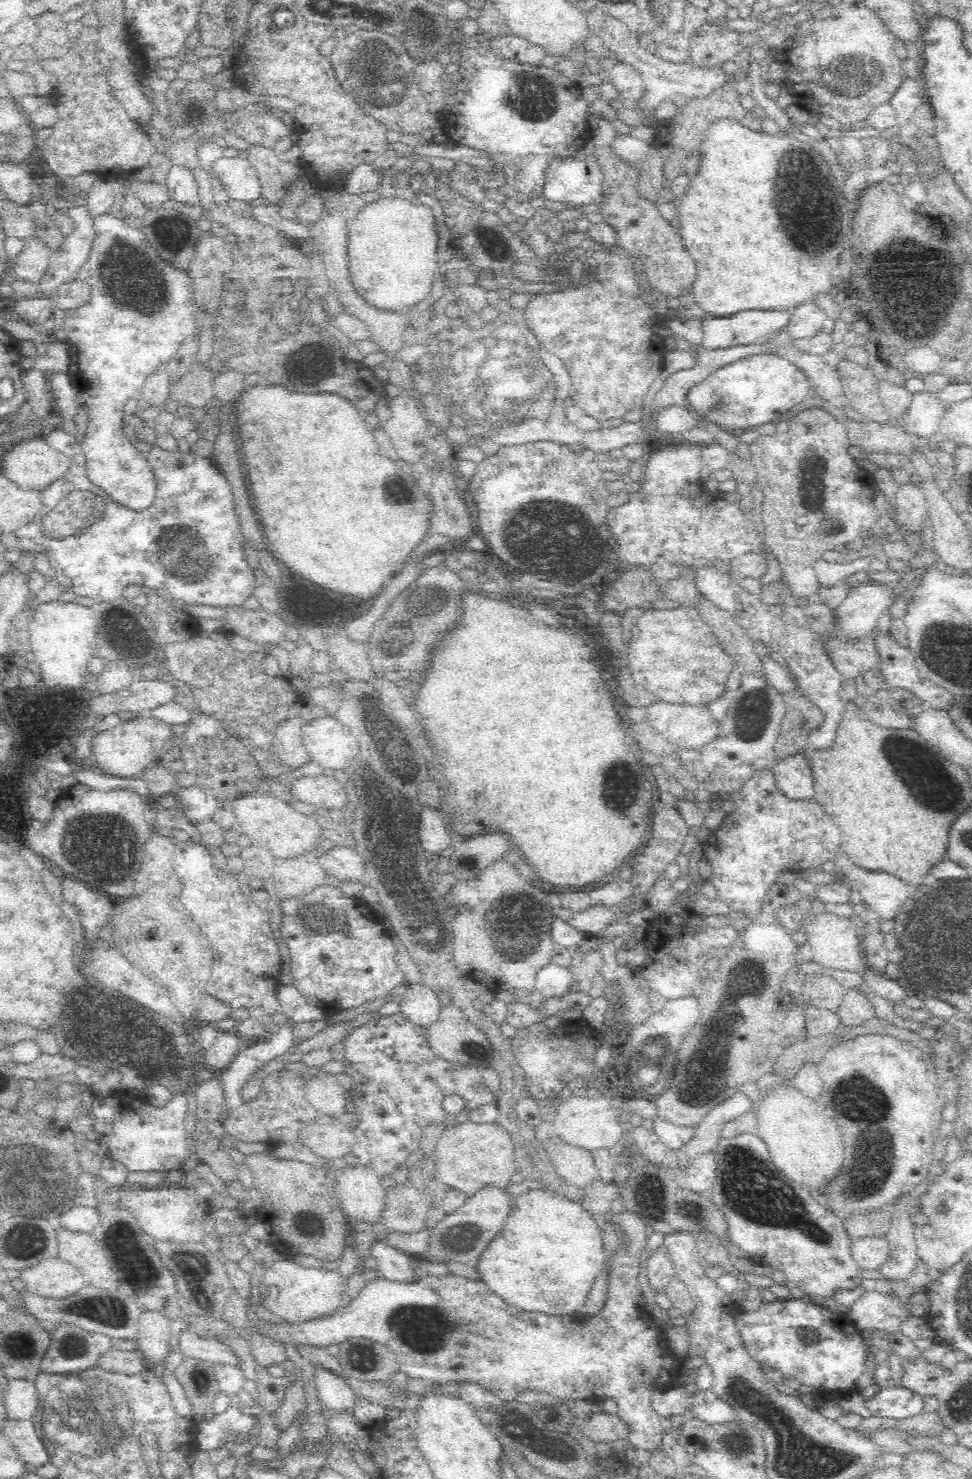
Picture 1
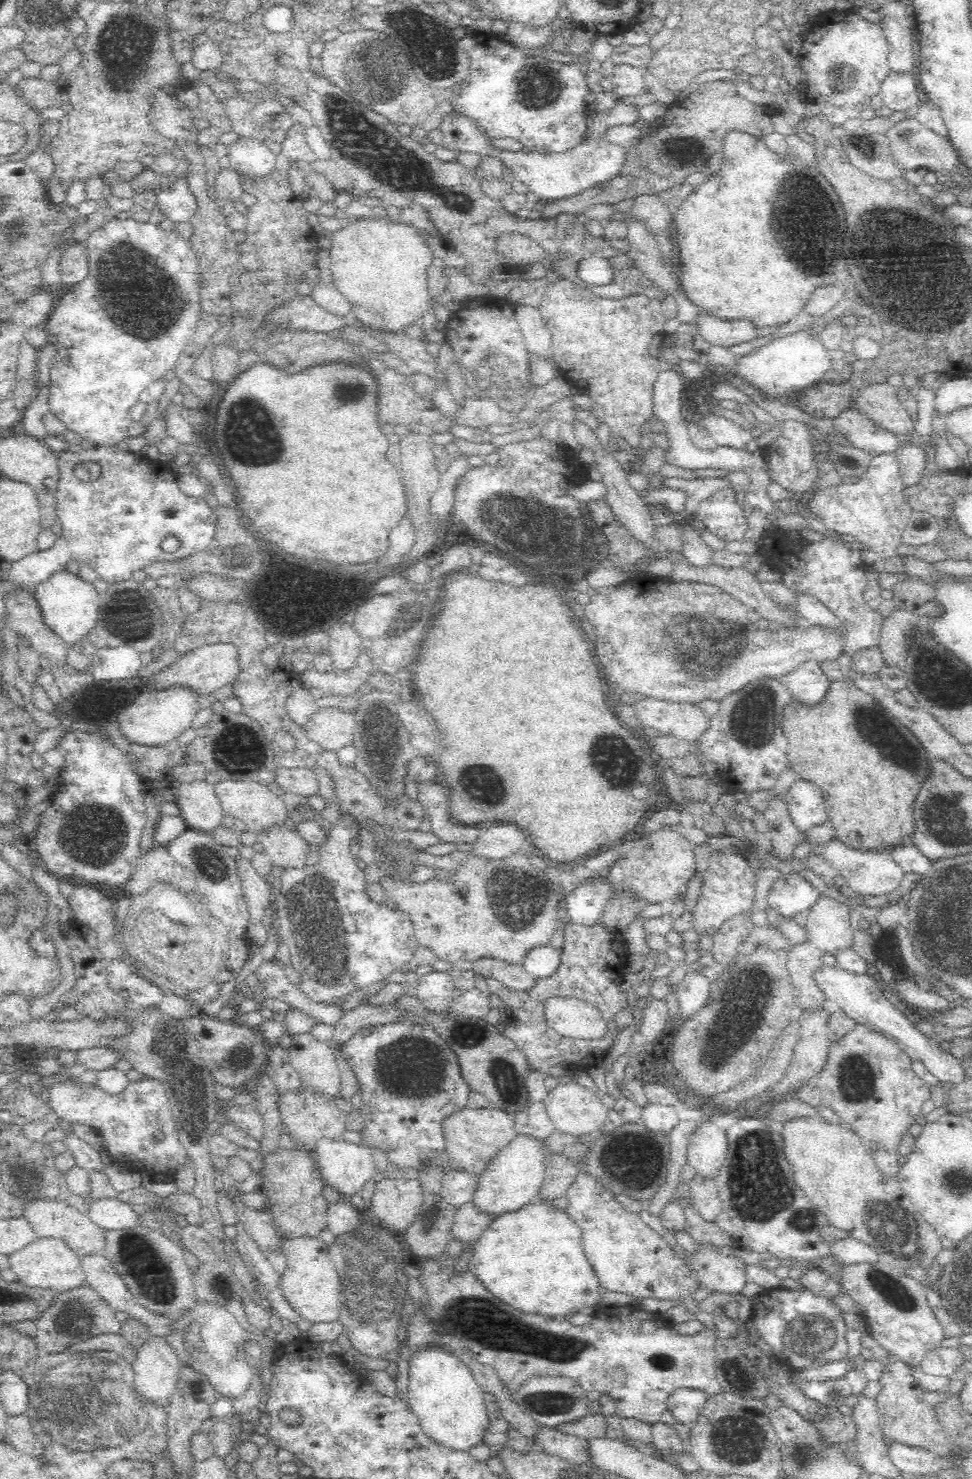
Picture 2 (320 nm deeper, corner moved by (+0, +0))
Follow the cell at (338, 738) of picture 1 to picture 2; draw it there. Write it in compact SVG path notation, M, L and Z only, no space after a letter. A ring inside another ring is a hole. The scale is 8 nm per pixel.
M324 708L322 712L316 712L306 728L306 737L322 746L322 750L336 752L338 748L352 744L352 730L354 730L354 718L352 714L344 714L336 708Z

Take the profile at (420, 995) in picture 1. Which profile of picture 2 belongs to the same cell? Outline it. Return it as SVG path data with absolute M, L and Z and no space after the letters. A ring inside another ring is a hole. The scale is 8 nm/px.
M430 971L418 977L414 986L414 996L426 1010L442 1013L449 1010L454 1002L457 991L455 979L442 971Z

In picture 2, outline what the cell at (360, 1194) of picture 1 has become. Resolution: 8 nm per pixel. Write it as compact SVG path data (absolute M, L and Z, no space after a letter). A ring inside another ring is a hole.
M341 1139L318 1141L317 1148L312 1150L312 1153L315 1155L318 1170L325 1184L336 1190L346 1201L354 1194L360 1194L361 1188L373 1180L379 1170L372 1159L372 1150Z

